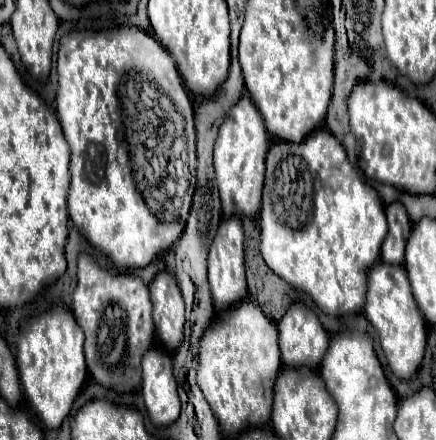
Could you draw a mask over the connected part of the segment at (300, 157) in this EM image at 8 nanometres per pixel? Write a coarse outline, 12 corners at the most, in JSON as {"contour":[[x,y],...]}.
{"contour":[[326,130],[276,142],[264,262],[362,310],[384,206]]}

